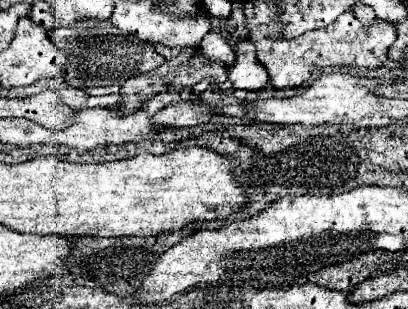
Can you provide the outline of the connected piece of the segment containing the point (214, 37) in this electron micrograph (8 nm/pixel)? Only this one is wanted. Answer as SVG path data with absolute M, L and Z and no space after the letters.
M209 32L201 41L200 49L208 60L222 60L224 64L234 62L234 50L220 32Z

